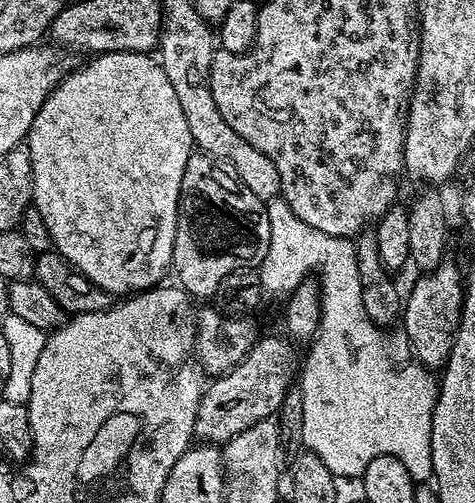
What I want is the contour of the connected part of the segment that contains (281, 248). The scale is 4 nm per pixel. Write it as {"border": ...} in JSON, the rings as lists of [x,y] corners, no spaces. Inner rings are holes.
{"border":[[[282,196],[271,199],[267,203],[267,211],[269,212],[269,228],[271,235],[269,236],[269,252],[265,252],[265,260],[258,266],[259,279],[263,285],[264,291],[268,295],[280,294],[286,296],[293,289],[293,281],[291,282],[291,274],[299,274],[298,276],[307,276],[311,270],[319,269],[323,275],[318,275],[317,281],[321,287],[321,297],[323,299],[323,310],[319,316],[319,332],[315,335],[310,343],[311,351],[307,354],[307,359],[304,360],[303,366],[301,362],[301,389],[303,392],[303,403],[305,404],[305,420],[303,421],[303,441],[302,445],[306,447],[310,453],[323,461],[325,468],[329,468],[329,472],[334,474],[336,479],[343,478],[358,479],[365,472],[365,468],[369,468],[369,460],[373,460],[379,454],[388,454],[389,456],[397,456],[397,460],[401,460],[401,464],[405,464],[405,468],[409,468],[409,476],[416,484],[427,484],[433,478],[433,452],[431,451],[431,429],[433,428],[433,408],[435,401],[439,395],[439,383],[436,375],[428,370],[426,366],[422,366],[415,359],[411,352],[411,345],[406,334],[396,332],[390,338],[387,332],[384,332],[380,327],[367,318],[365,308],[362,304],[362,284],[358,275],[352,272],[353,266],[353,242],[350,238],[334,238],[325,232],[317,232],[317,228],[309,228],[309,224],[305,224],[301,220],[297,220],[297,216],[293,216],[293,208],[289,208],[289,204]]]}

